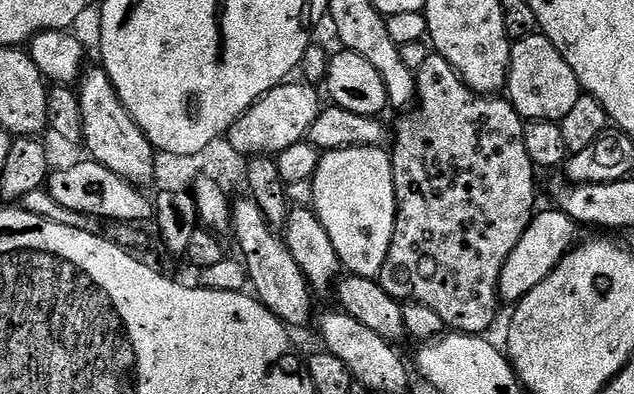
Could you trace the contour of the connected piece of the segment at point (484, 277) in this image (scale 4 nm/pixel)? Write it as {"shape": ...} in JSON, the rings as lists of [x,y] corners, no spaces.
{"shape":[[[437,54],[430,55],[424,66],[416,69],[416,107],[398,124],[398,133],[393,133],[392,159],[394,162],[394,189],[398,199],[398,216],[394,219],[394,241],[390,244],[388,258],[382,267],[380,283],[382,289],[399,302],[415,300],[428,306],[446,323],[447,329],[467,334],[483,334],[492,325],[500,309],[498,279],[504,262],[520,242],[526,227],[536,215],[534,208],[534,172],[536,165],[530,160],[526,149],[526,129],[521,114],[510,103],[509,99],[498,94],[473,92],[456,69],[446,59]]]}

